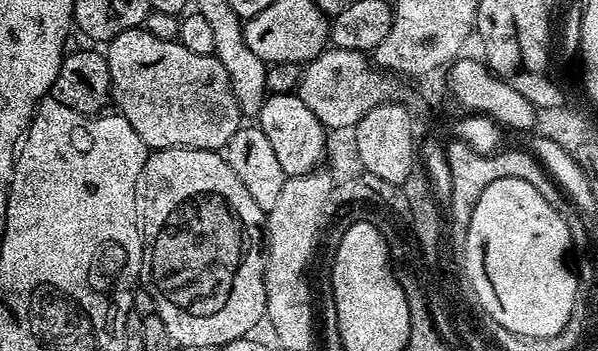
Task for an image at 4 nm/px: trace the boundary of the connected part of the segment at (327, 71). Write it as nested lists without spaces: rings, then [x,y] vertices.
[[[329,47],[303,66],[298,96],[322,122],[325,130],[351,130],[374,107],[389,100],[389,78],[365,54]]]

